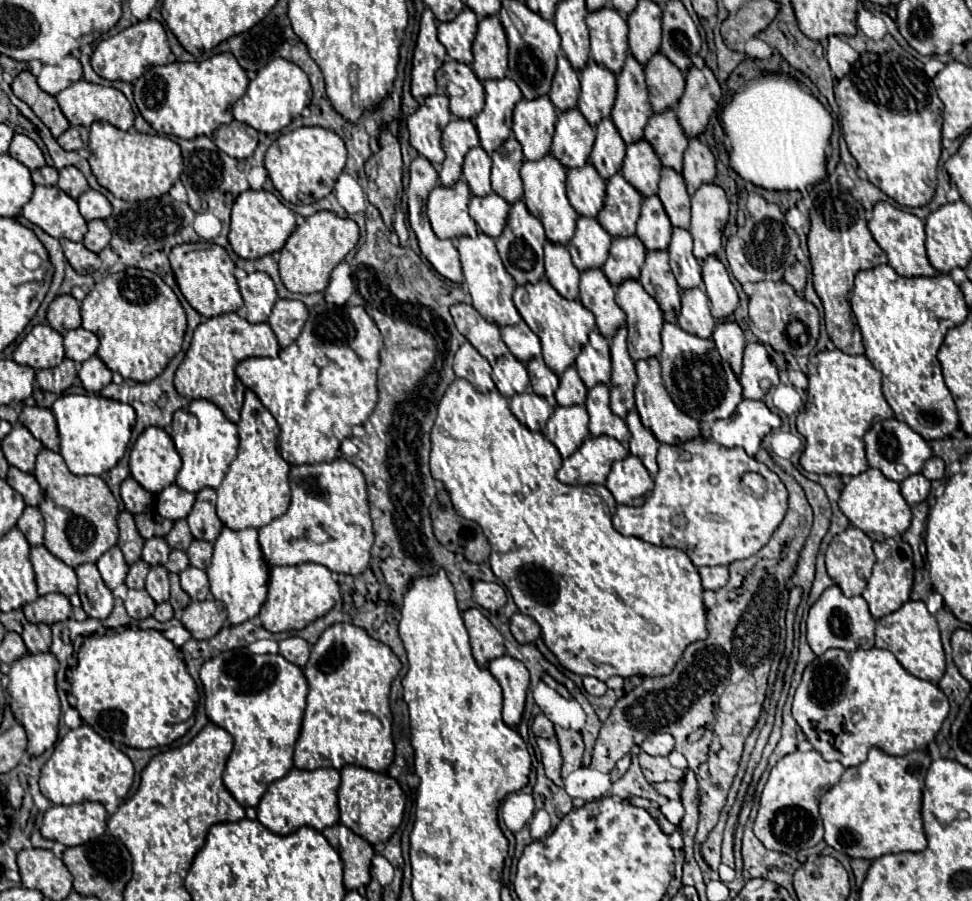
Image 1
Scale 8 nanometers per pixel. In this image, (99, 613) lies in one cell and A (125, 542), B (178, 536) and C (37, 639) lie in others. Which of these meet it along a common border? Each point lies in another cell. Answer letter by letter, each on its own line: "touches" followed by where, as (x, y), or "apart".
A: apart
B: apart
C: apart

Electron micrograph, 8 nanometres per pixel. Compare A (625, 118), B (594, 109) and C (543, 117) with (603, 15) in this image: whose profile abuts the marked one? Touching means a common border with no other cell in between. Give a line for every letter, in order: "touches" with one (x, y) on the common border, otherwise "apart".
A: touches (623, 64)
B: touches (603, 65)
C: apart

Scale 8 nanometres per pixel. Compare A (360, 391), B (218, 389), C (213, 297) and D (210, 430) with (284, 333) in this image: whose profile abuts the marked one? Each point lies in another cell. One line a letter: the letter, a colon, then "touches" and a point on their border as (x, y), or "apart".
A: touches (299, 332)
B: touches (274, 334)
C: apart
D: apart

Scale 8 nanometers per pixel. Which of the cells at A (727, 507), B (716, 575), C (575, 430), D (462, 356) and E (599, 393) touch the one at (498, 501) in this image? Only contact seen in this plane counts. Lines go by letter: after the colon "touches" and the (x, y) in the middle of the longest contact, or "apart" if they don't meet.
A: touches (653, 543)
B: touches (700, 579)
C: touches (553, 445)
D: touches (475, 387)
E: apart

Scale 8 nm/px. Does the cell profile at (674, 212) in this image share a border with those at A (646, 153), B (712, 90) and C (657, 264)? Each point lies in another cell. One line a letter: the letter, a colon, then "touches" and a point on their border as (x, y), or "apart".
A: touches (659, 180)
B: apart
C: apart

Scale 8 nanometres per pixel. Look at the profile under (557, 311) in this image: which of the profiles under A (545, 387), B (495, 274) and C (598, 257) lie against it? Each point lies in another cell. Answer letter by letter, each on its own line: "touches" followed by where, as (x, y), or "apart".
A: touches (549, 367)
B: touches (515, 304)
C: apart

